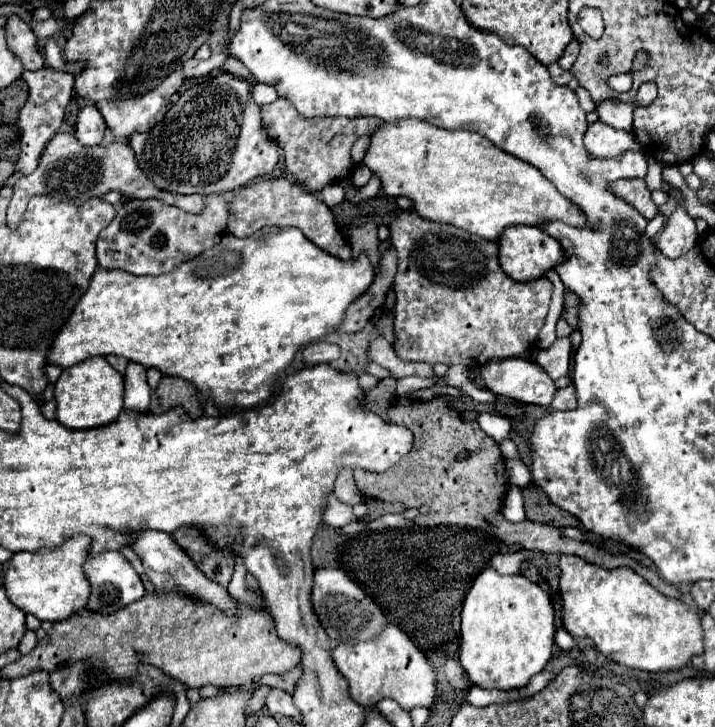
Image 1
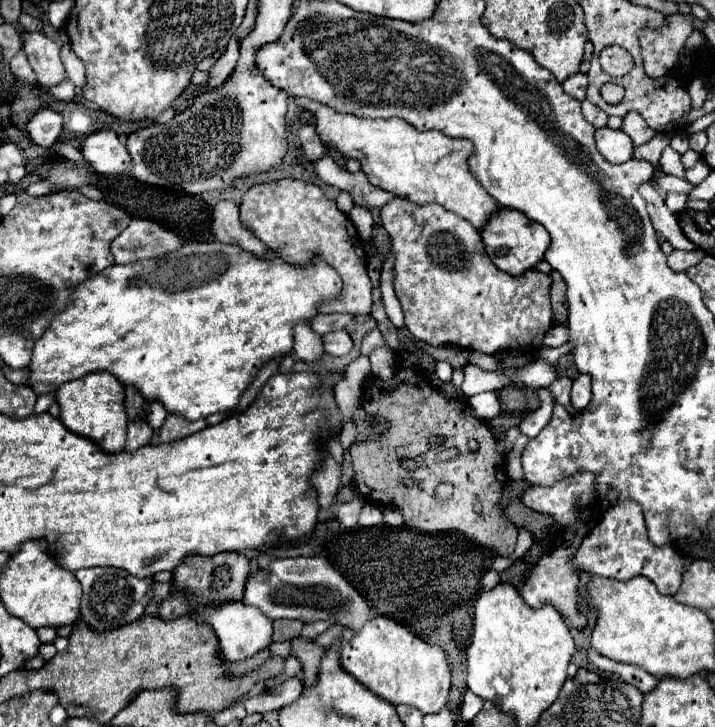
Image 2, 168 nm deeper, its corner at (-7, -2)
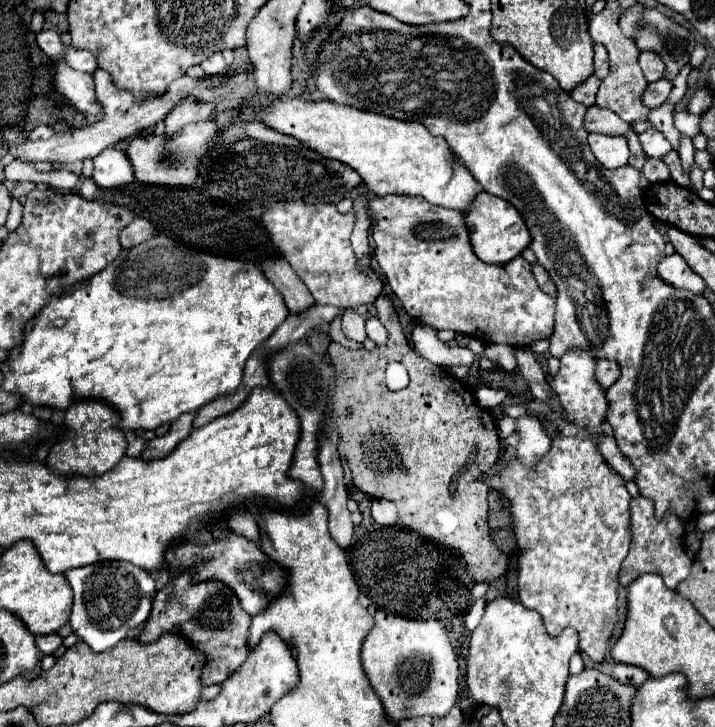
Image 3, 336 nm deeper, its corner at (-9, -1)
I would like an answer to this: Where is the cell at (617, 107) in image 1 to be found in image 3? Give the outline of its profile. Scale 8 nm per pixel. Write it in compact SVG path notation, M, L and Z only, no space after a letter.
M649 128L645 130L643 134L639 134L639 140L643 144L643 150L649 158L661 158L663 154L667 154L671 150L671 144L665 140L665 136L655 130L655 128Z

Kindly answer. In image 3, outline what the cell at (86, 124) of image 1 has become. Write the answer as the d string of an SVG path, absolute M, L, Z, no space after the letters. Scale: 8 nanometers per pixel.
M105 148L101 154L93 158L93 164L93 180L103 188L125 186L133 180L133 166L125 150Z

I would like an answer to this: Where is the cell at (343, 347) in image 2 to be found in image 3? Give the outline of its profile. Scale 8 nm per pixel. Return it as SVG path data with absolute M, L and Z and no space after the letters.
M345 312L341 318L341 330L349 340L363 342L365 336L365 318L359 316L357 312Z

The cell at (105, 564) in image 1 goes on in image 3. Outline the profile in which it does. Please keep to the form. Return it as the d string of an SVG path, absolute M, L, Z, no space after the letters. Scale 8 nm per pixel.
M95 562L89 566L71 568L69 572L65 572L65 578L75 592L69 624L73 626L75 634L95 652L113 648L149 616L155 582L149 572L129 562Z

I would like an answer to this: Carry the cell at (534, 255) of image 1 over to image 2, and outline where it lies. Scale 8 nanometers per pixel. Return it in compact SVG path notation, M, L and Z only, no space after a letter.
M501 207L501 209L493 211L489 215L487 225L483 225L483 229L479 229L479 233L481 233L485 251L491 257L491 261L501 271L511 273L511 275L519 275L519 273L535 267L543 259L543 255L545 255L545 251L551 243L543 225L531 221L527 215L519 213L517 209L507 209L507 207Z

